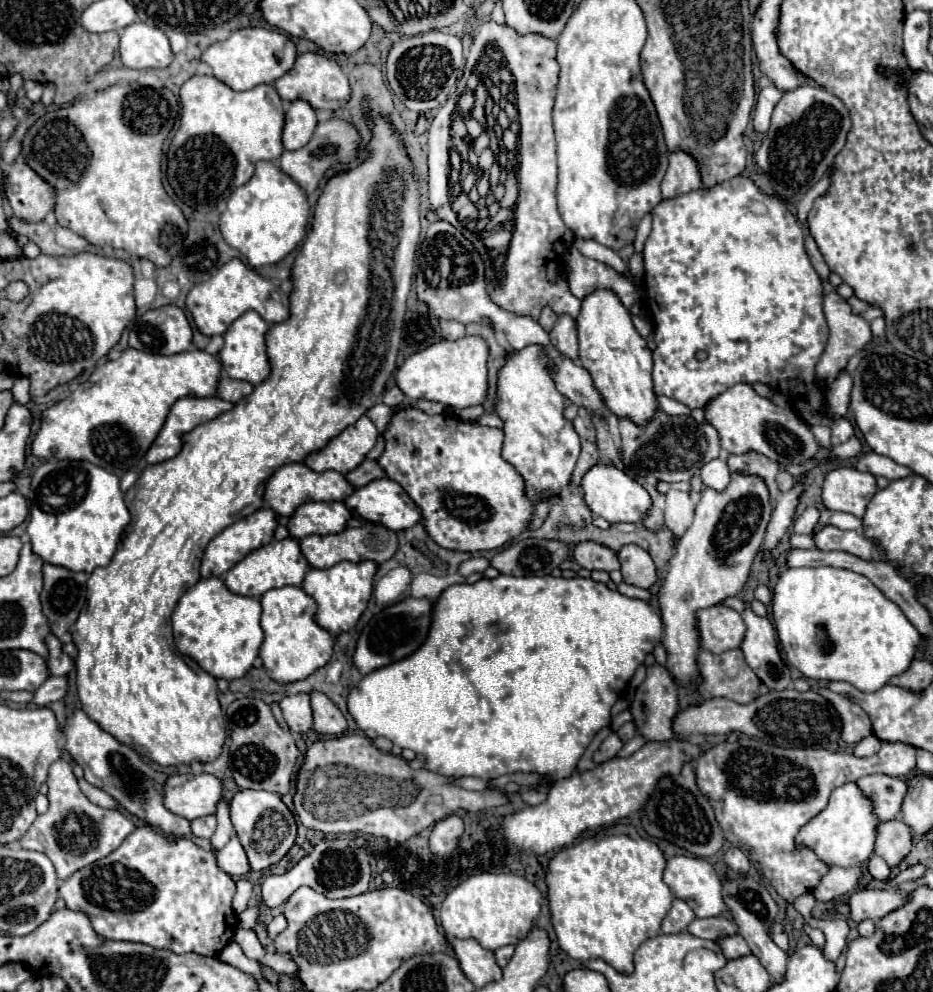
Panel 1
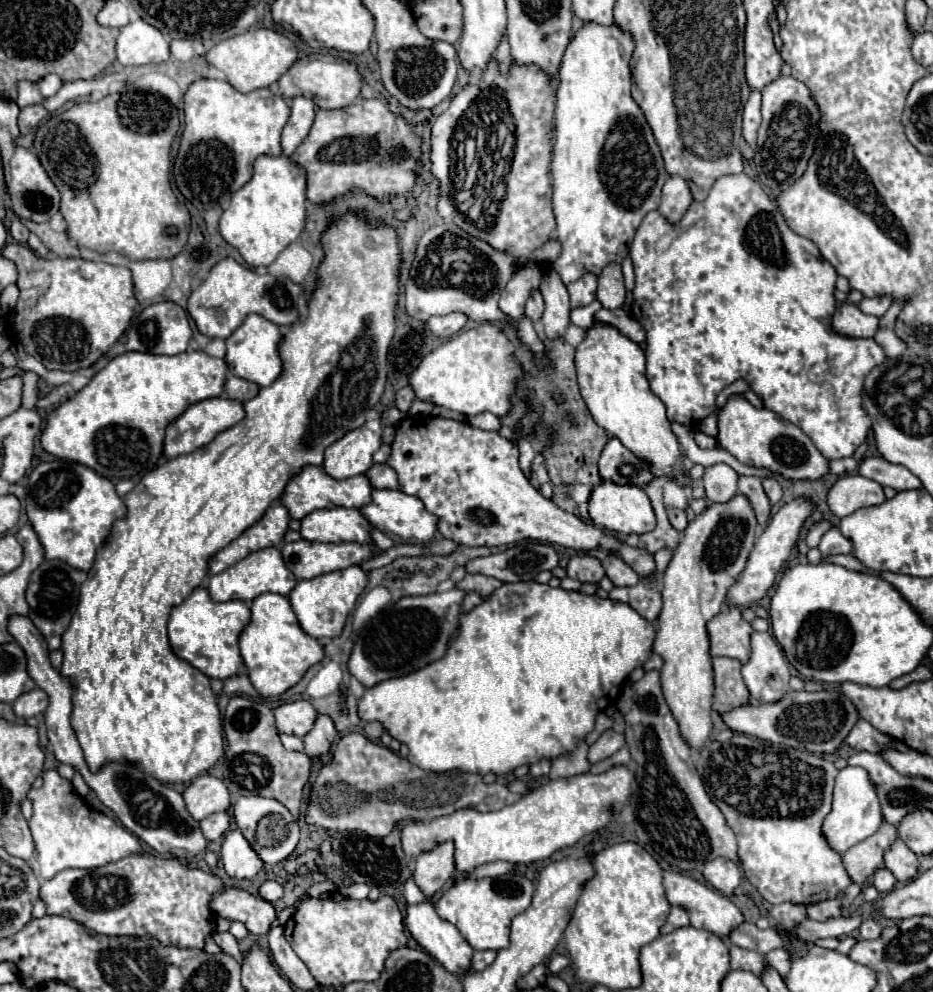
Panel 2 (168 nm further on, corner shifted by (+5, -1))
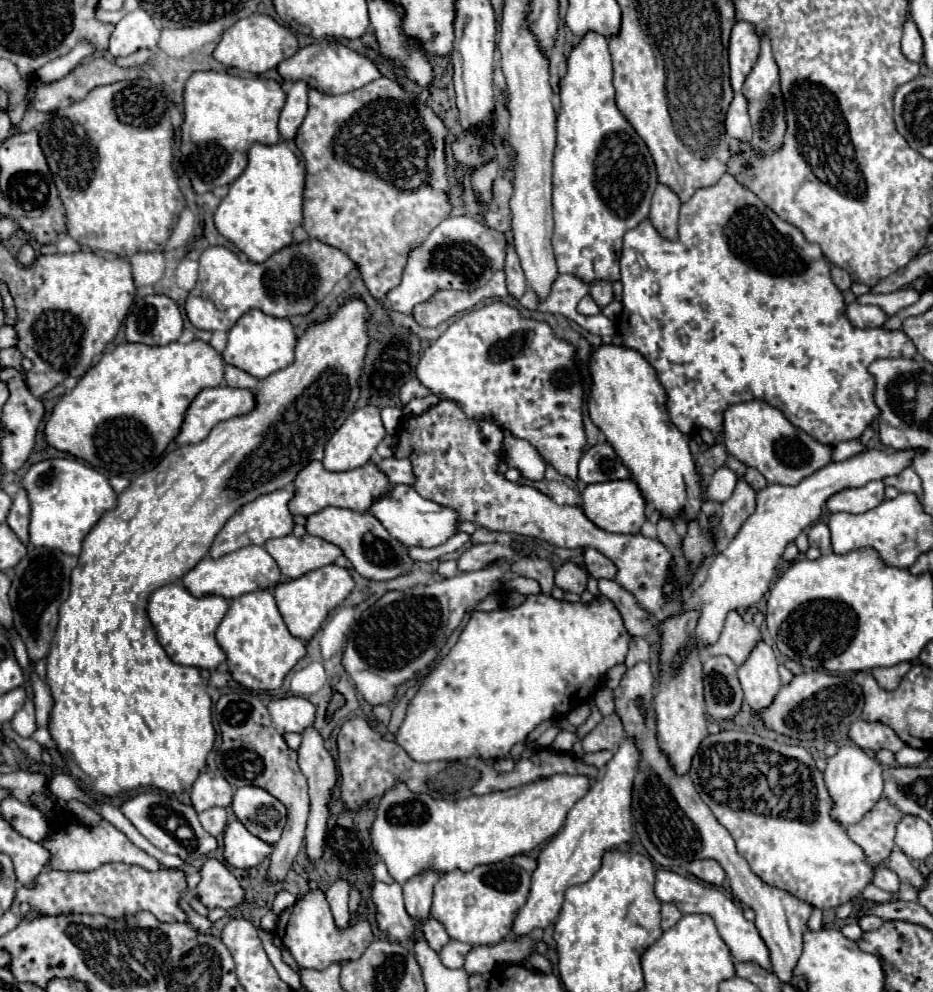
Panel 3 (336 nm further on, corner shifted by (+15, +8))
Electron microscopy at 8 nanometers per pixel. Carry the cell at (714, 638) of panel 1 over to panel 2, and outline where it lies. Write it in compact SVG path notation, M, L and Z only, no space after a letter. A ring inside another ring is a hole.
M728 606L708 622L710 654L736 658L742 664L750 656L752 626L742 618L740 608Z

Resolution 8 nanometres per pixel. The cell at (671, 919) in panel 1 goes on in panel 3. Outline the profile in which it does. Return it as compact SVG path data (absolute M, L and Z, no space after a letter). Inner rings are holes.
M662 903L662 929L664 929L664 931L670 929L670 927L674 927L674 925L680 921L680 917L682 917L682 913L678 911L676 905L672 905L672 903Z

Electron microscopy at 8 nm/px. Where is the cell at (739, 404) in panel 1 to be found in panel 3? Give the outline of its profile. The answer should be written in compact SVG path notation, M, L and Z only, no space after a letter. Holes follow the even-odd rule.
M752 399L728 407L724 413L724 445L730 455L742 461L746 467L758 469L768 483L798 485L804 477L822 469L832 461L832 449L822 445L796 425L792 425L780 409L766 401Z

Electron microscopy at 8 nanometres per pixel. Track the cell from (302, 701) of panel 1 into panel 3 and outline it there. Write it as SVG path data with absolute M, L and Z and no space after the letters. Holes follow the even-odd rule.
M284 697L268 703L272 723L280 735L284 733L302 733L314 725L316 707L304 697Z

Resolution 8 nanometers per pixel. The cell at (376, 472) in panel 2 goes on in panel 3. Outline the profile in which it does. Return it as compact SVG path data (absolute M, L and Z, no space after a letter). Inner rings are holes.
M398 457L380 459L378 467L388 475L388 479L390 479L392 485L398 485L398 483L412 485L416 481L416 477L412 473L412 463L408 459L398 459Z

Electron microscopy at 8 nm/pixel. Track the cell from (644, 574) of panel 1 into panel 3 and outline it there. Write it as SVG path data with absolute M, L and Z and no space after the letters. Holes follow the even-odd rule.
M584 549L584 569L594 579L614 579L616 575L616 565L596 549Z

